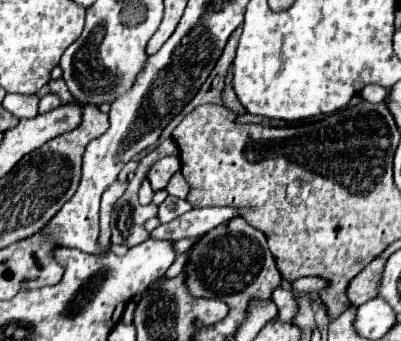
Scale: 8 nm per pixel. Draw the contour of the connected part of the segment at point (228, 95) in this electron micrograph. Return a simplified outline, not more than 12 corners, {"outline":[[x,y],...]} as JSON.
{"outline":[[233,65],[225,77],[221,93],[223,107],[231,113],[245,115],[245,107],[233,91]]}

